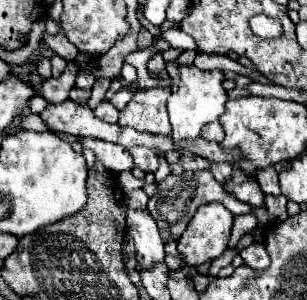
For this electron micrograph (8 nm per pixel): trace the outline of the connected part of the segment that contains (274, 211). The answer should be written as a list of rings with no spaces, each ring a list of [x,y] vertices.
[[[265,196],[265,208],[269,212],[269,216],[277,222],[283,222],[287,218],[287,198],[281,196]]]

